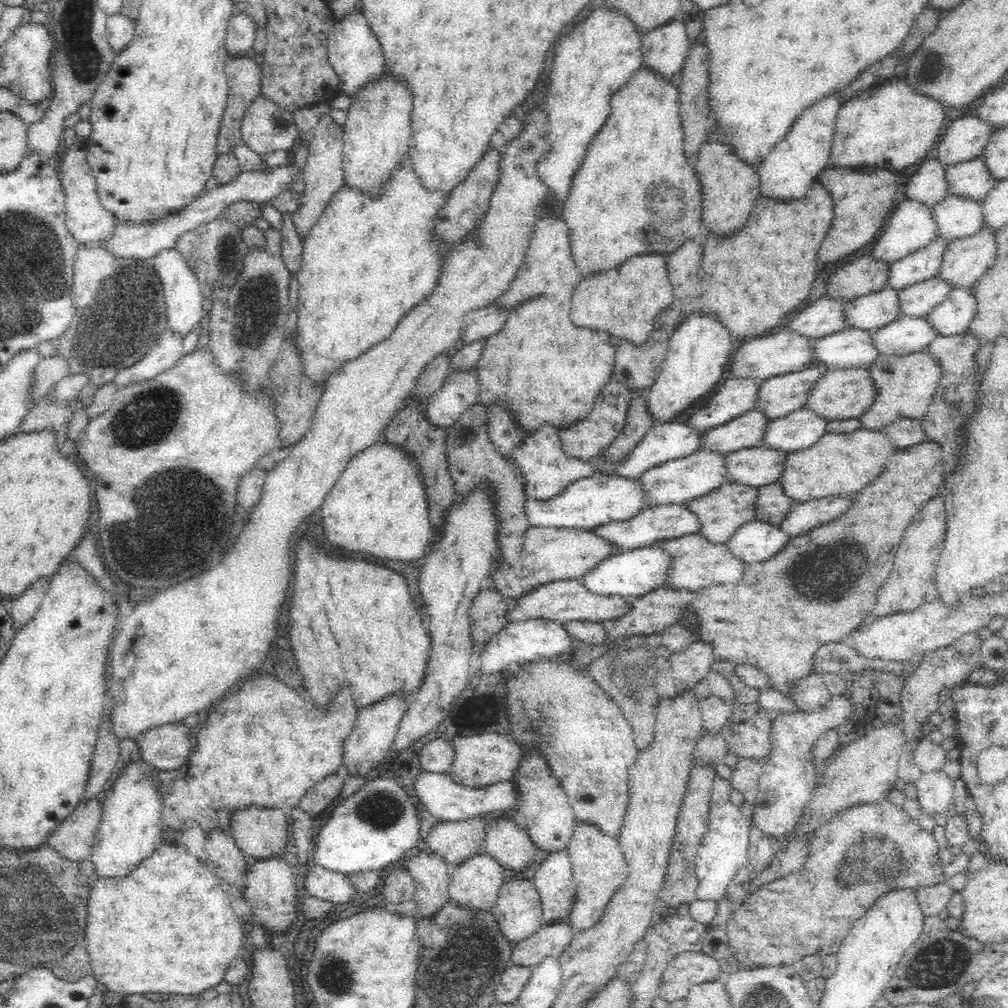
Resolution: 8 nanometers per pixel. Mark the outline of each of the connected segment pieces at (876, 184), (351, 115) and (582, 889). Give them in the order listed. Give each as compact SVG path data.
M828 166L817 179L832 197L833 219L830 230L818 251L820 266L828 262L842 260L856 250L874 242L880 228L885 226L885 220L894 209L896 196L896 175L891 170L873 168L836 168Z
M386 72L380 80L368 83L367 87L358 91L358 94L352 99L350 107L346 110L347 119L343 124L343 173L344 185L348 189L364 193L368 197L378 197L378 199L387 193L385 186L391 181L393 172L407 160L411 134L411 110L410 89L404 87L402 83L398 83L396 79L390 78Z
M577 821L574 826L573 840L565 849L568 860L572 862L573 882L577 887L576 902L569 916L568 923L574 933L588 930L600 920L605 907L612 899L614 892L626 880L626 859L622 856L622 849L618 847L617 838L611 838L592 822Z

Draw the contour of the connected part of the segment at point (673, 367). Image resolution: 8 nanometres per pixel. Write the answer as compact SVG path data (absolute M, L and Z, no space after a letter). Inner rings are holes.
M692 313L685 317L671 334L666 358L661 364L658 378L646 392L646 411L652 424L672 423L674 416L700 402L702 396L714 390L724 377L724 368L736 344L718 319L710 315Z

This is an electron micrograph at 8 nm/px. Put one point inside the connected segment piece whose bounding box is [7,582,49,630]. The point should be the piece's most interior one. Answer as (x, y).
(22, 609)

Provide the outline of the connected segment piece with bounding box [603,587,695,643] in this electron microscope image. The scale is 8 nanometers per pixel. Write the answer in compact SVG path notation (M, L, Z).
M660 587L644 596L632 598L632 608L624 616L603 622L608 642L613 643L632 635L661 633L666 627L676 624L686 606L692 605L694 596L695 593L688 589Z

